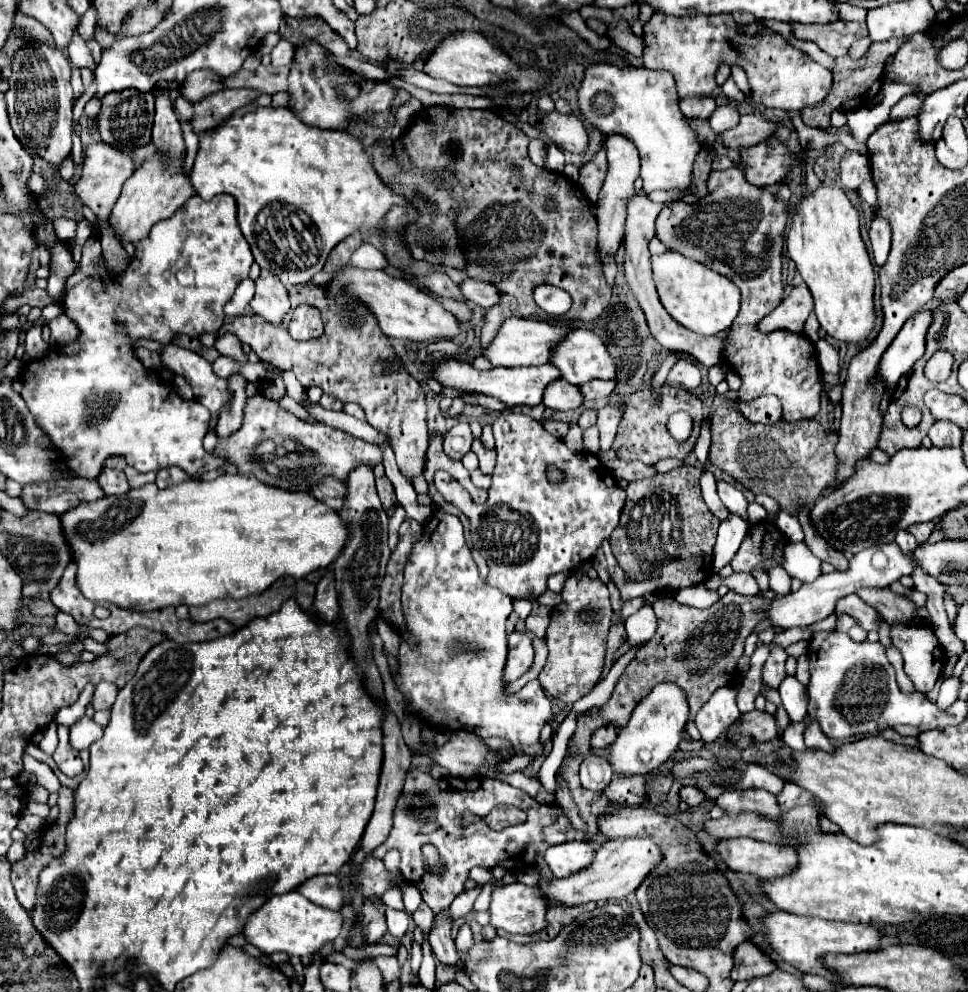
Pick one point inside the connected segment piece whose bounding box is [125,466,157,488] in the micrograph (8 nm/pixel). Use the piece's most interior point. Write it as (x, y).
(136, 479)

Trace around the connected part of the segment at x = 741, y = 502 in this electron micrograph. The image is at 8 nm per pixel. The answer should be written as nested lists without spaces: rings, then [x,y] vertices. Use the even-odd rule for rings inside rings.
[[[717,480],[717,492],[719,492],[721,502],[729,508],[731,514],[741,516],[743,520],[749,518],[749,516],[747,516],[747,504],[749,504],[749,502],[745,500],[745,496],[743,496],[741,490],[737,490],[733,484],[727,484],[727,482],[723,482],[723,480]]]

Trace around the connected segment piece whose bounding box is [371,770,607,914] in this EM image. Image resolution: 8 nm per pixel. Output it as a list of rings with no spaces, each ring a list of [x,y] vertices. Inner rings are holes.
[[[411,770],[405,776],[405,786],[399,794],[399,800],[393,810],[393,830],[387,836],[387,840],[377,846],[371,856],[373,858],[385,858],[385,854],[391,848],[397,848],[401,852],[401,864],[399,872],[405,878],[405,882],[415,884],[423,896],[423,902],[435,912],[443,912],[451,906],[453,898],[465,892],[465,880],[469,878],[469,870],[475,866],[495,868],[505,866],[509,860],[521,856],[527,850],[535,850],[543,854],[549,846],[567,842],[567,840],[597,840],[605,842],[607,836],[599,830],[597,834],[583,832],[579,828],[573,828],[567,814],[557,804],[539,804],[529,794],[521,792],[519,788],[513,788],[501,780],[495,778],[433,778],[427,772]],[[499,802],[515,804],[527,810],[527,820],[517,826],[509,826],[501,832],[495,832],[487,826],[485,816],[491,812],[491,808]],[[471,810],[483,820],[461,828],[461,812]],[[423,844],[433,844],[439,852],[441,862],[441,874],[429,874],[429,870],[423,864]]]

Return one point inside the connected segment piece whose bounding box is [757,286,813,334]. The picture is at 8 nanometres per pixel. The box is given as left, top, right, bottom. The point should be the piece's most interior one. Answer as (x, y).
(791, 314)

